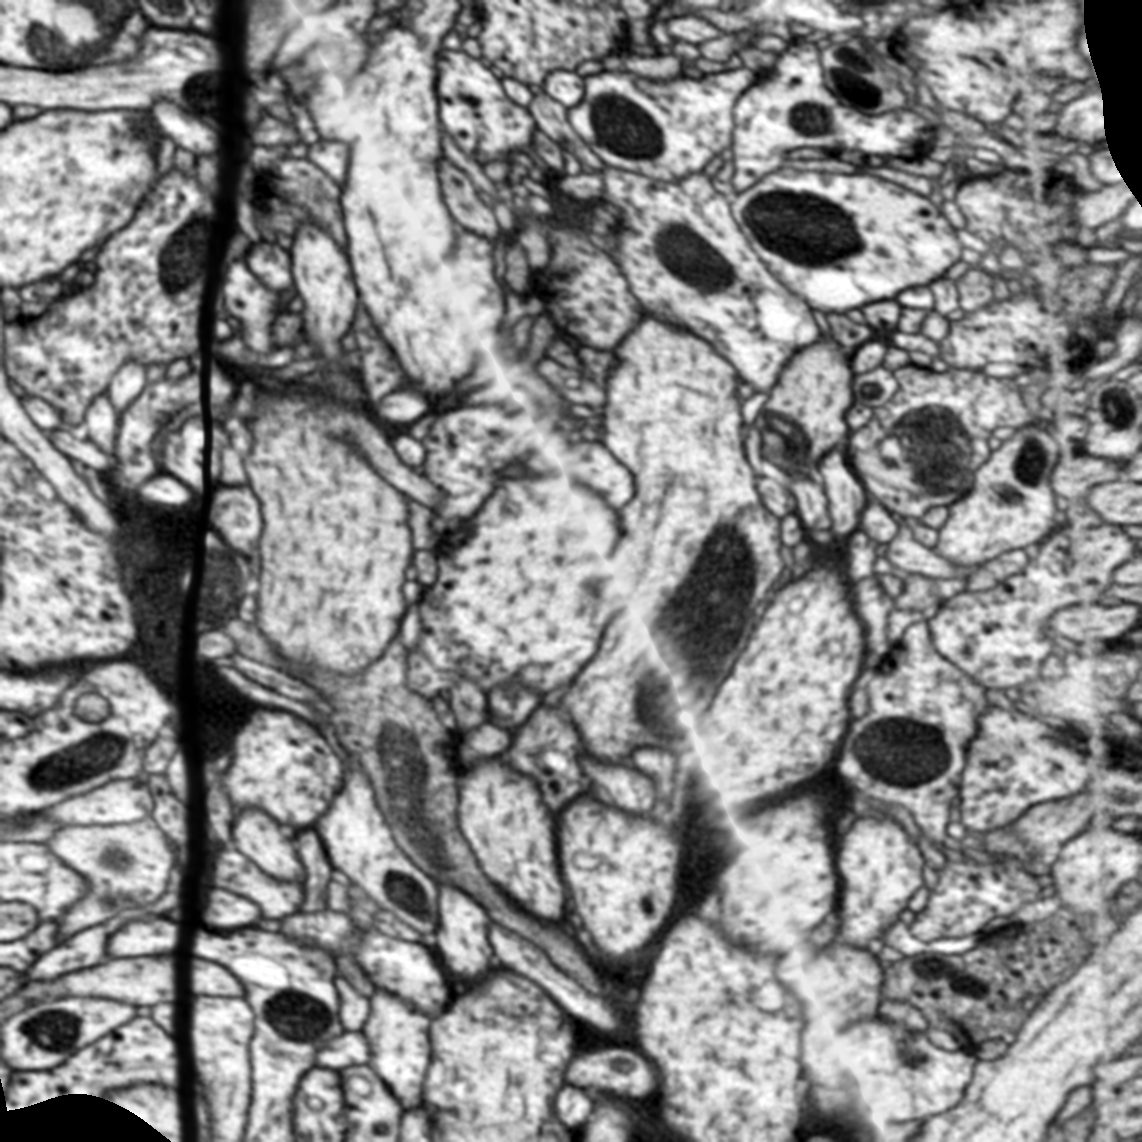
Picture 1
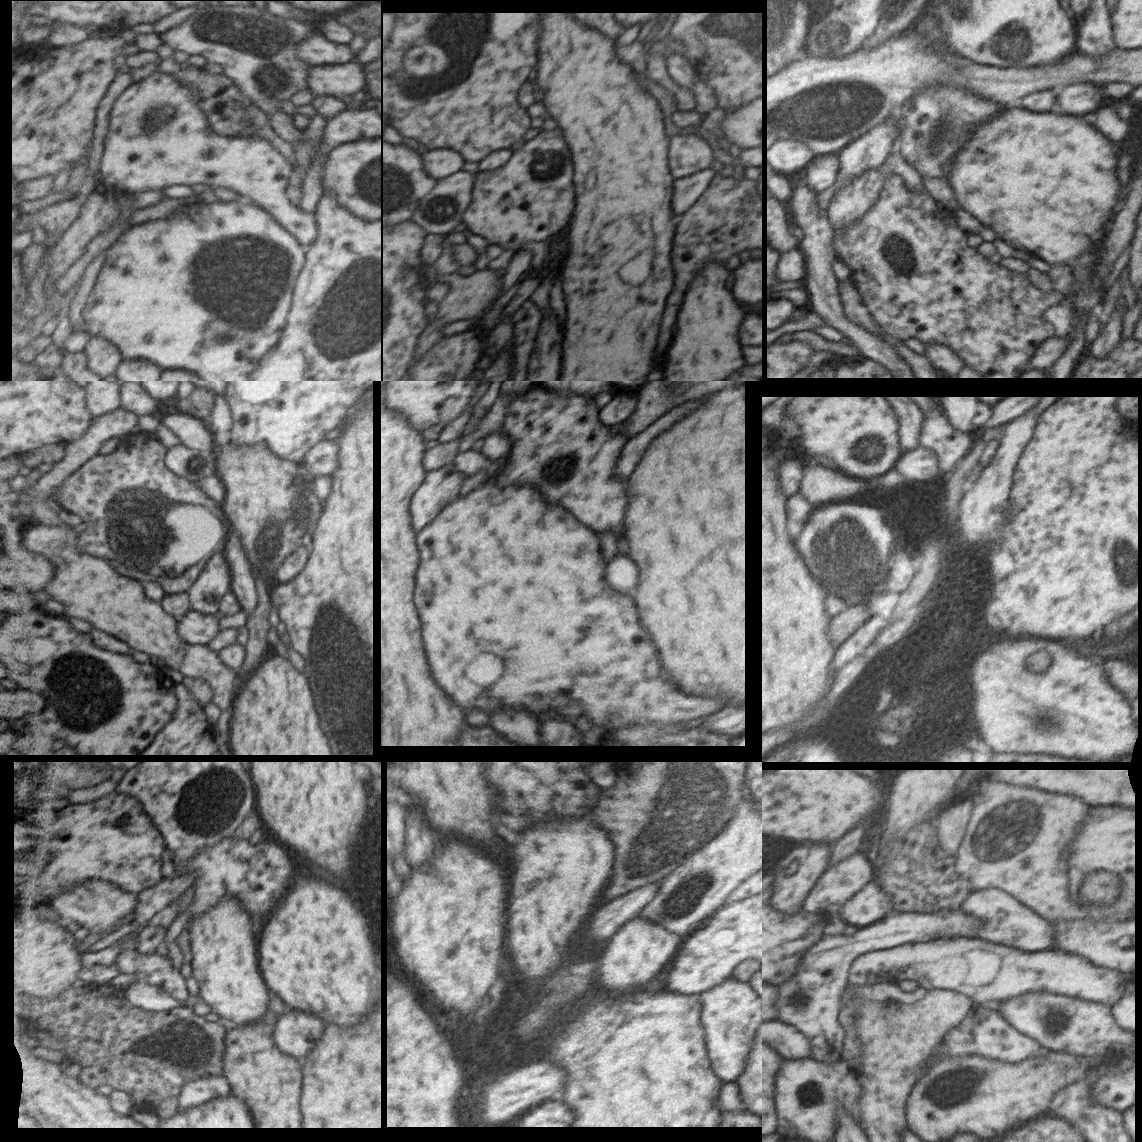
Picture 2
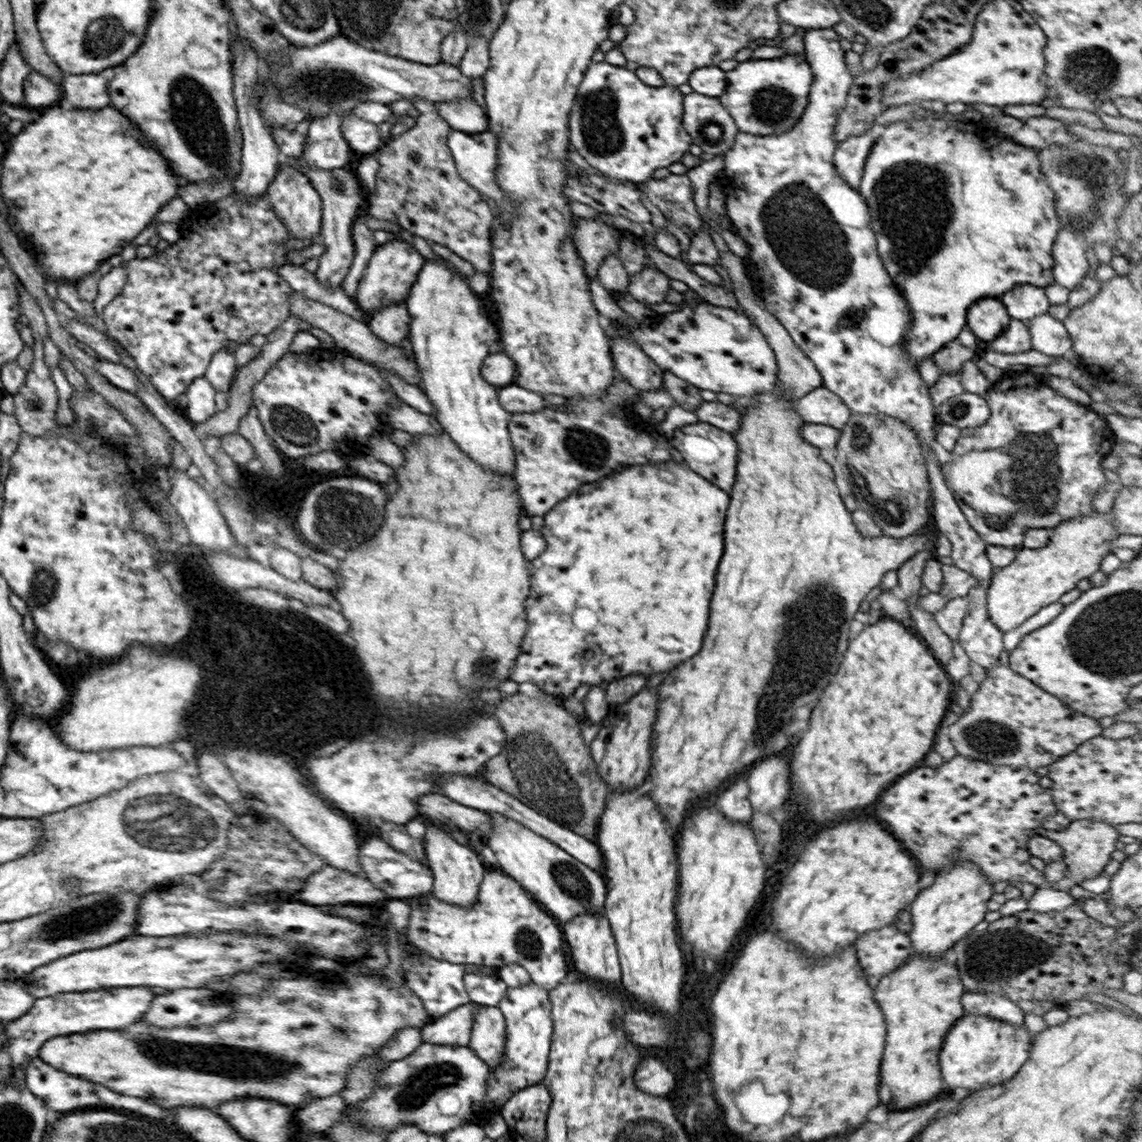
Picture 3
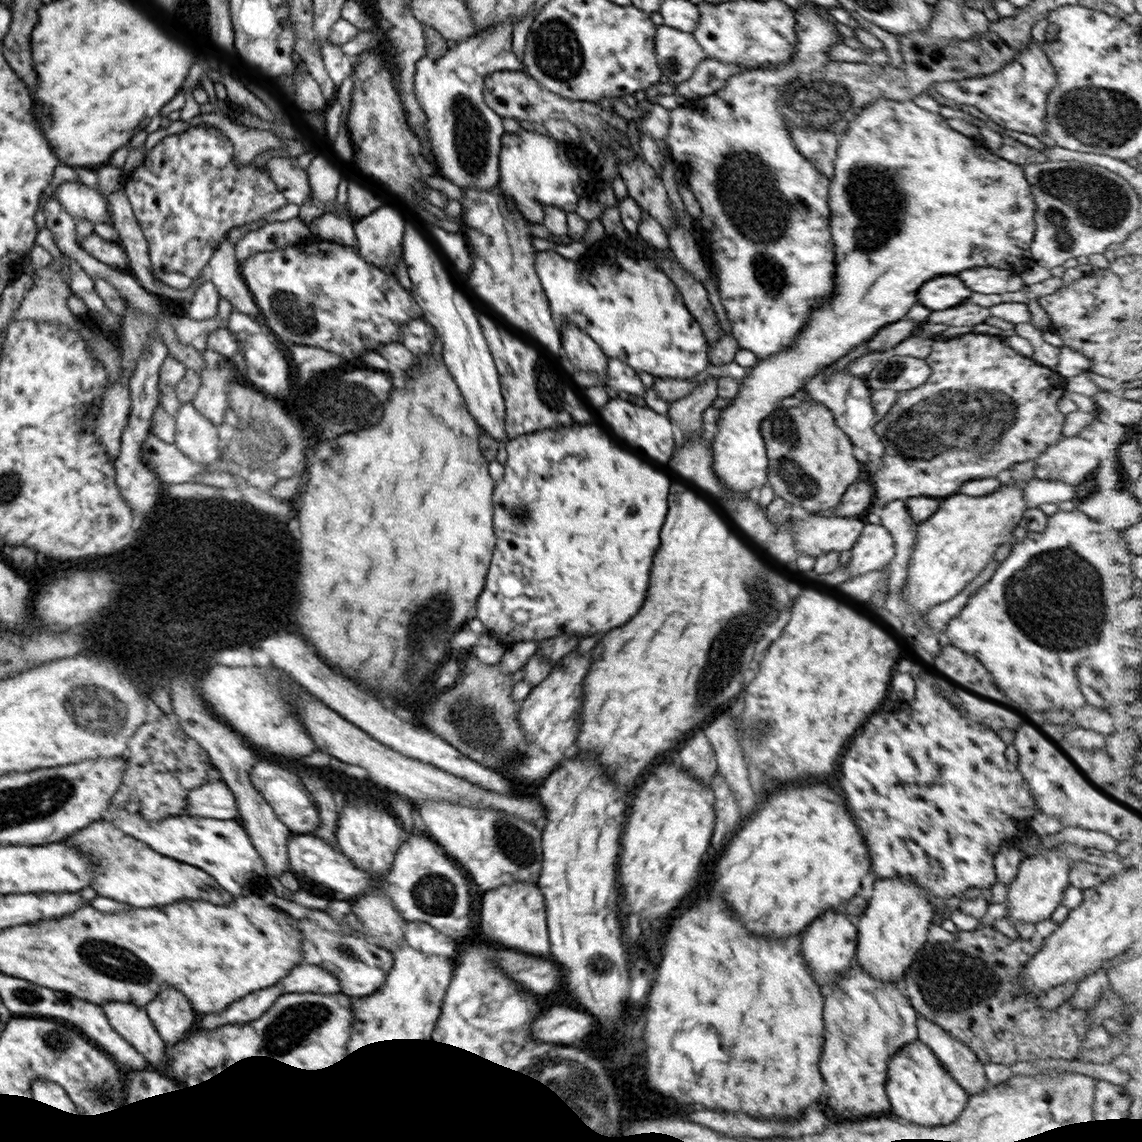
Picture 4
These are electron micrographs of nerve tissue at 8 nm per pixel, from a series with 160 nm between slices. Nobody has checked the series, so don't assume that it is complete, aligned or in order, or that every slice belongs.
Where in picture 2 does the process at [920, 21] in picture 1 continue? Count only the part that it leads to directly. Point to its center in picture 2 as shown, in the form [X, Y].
[33, 108]

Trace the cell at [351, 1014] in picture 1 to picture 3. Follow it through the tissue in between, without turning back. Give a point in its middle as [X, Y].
[489, 989]

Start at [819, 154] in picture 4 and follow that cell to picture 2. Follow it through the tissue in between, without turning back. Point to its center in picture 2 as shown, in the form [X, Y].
[188, 152]

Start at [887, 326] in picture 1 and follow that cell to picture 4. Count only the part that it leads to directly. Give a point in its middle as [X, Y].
[942, 293]

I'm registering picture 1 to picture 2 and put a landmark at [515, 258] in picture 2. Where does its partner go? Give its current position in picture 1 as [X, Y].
[505, 199]

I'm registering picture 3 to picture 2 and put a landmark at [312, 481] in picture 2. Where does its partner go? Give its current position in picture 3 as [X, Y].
[844, 426]

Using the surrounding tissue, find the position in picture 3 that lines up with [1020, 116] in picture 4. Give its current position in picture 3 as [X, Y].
[1007, 83]

